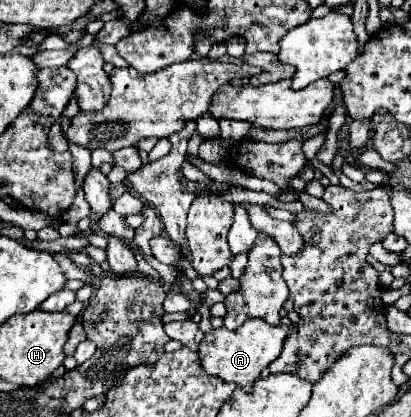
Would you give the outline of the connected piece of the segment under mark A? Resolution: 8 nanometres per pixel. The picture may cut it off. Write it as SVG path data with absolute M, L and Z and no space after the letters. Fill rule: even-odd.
M248 319L242 327L228 331L224 327L212 329L206 333L204 341L198 347L198 355L202 361L202 367L210 373L216 375L228 383L236 383L242 389L250 389L254 381L260 377L262 369L268 367L282 351L282 345L286 337L290 335L292 325L270 325L262 319Z

